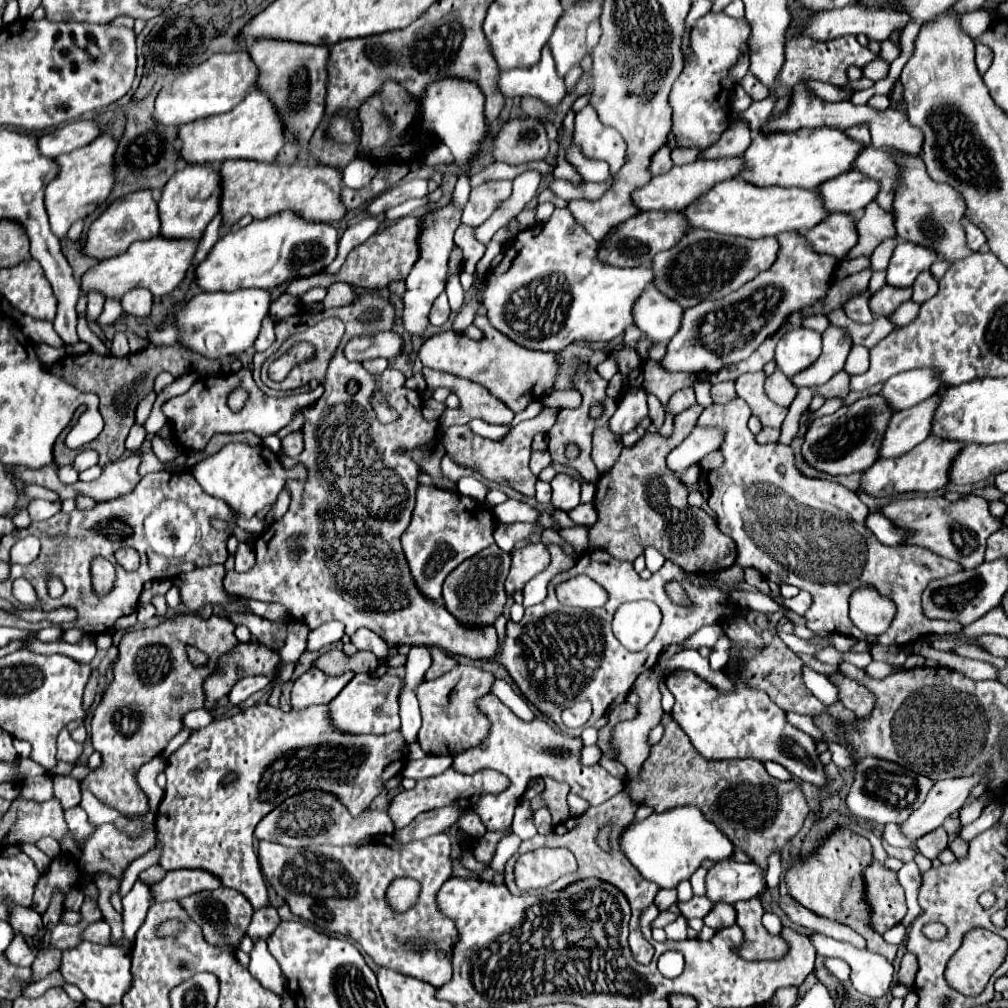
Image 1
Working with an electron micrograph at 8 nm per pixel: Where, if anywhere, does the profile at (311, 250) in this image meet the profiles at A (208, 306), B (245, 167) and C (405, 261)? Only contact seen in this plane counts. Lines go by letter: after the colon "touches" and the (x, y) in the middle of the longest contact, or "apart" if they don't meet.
A: touches (234, 290)
B: touches (296, 213)
C: touches (305, 277)

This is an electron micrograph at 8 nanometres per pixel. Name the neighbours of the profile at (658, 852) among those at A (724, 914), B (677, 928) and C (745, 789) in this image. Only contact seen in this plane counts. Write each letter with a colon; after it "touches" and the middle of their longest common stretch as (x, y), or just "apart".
A: apart
B: apart
C: touches (704, 817)

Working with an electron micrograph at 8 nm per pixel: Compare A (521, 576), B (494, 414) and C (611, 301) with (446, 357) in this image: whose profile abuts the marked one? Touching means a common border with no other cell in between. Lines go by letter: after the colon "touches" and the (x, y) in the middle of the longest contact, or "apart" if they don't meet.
A: apart
B: touches (475, 382)
C: touches (515, 341)

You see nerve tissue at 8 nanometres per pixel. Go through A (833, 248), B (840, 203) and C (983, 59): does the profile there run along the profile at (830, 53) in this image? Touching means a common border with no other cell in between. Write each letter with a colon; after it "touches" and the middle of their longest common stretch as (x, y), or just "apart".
A: apart
B: apart
C: apart

